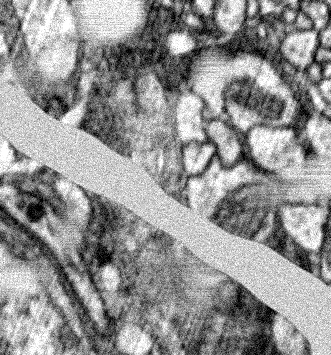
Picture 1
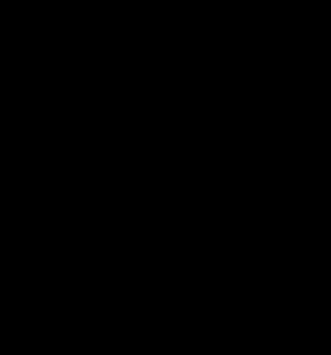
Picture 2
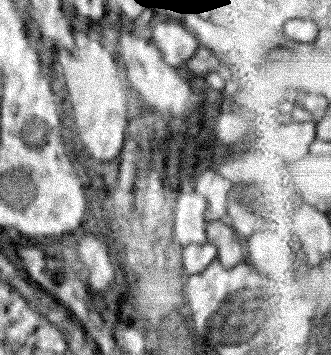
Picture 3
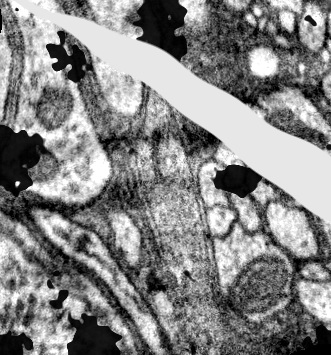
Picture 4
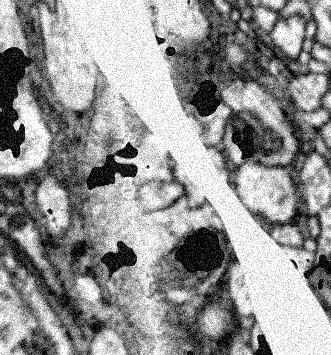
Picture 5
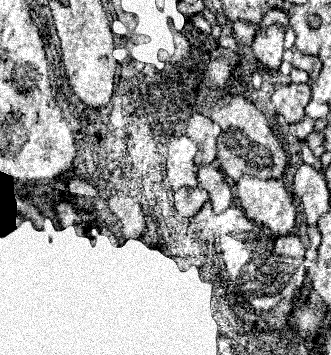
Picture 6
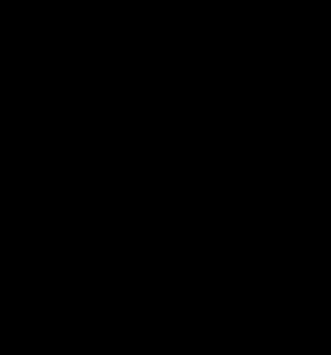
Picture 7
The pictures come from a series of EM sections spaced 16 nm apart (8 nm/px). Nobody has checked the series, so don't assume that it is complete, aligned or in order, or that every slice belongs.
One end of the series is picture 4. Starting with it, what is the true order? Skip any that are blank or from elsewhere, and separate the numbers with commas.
4, 1, 3, 6, 5

